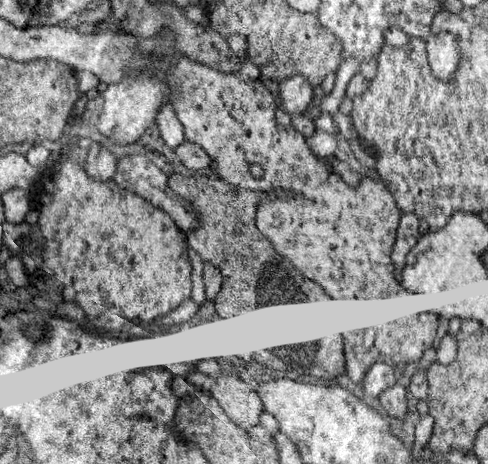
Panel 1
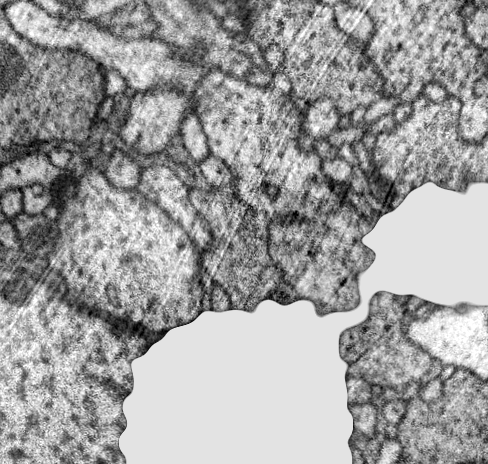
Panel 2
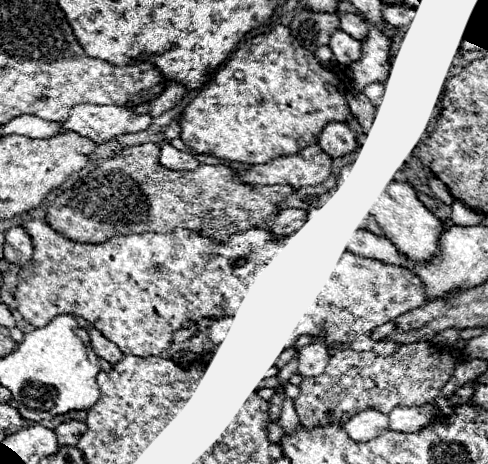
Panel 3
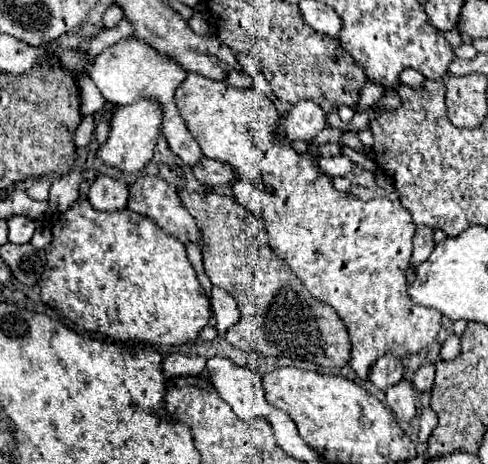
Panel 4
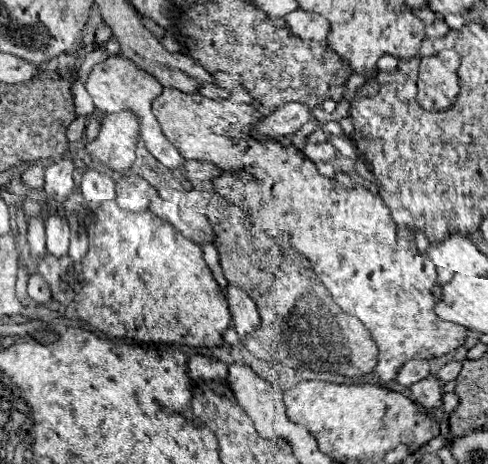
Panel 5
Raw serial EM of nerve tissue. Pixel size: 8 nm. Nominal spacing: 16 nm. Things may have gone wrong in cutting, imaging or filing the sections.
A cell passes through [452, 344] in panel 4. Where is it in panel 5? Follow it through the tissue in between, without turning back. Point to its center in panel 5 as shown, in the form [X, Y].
[477, 352]

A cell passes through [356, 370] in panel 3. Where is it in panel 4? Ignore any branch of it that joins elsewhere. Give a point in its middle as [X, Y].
[248, 16]

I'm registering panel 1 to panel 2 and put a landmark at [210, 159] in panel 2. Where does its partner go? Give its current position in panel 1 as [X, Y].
[187, 145]

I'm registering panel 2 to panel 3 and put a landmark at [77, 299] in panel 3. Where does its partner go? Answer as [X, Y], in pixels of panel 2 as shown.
[383, 327]

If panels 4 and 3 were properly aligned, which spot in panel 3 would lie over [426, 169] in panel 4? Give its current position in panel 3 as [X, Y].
[171, 395]

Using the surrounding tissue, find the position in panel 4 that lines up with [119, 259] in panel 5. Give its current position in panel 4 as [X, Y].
[89, 250]

